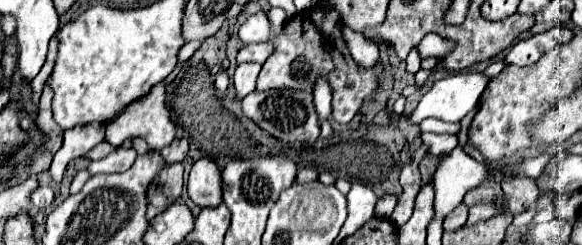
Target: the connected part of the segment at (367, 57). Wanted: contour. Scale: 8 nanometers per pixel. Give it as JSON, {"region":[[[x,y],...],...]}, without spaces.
{"region":[[[342,27],[342,41],[348,47],[358,69],[370,69],[378,63],[378,45],[366,41],[362,33],[356,33],[348,27]]]}

